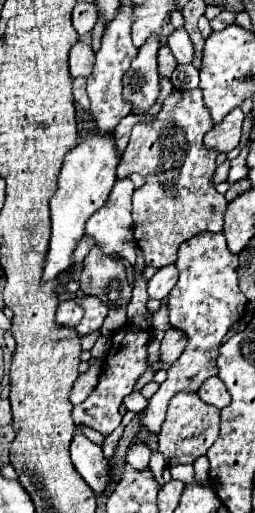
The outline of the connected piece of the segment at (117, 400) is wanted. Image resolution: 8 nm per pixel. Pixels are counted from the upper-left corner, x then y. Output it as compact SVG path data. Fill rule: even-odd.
M126 325L124 329L118 329L112 335L112 347L108 357L104 359L104 367L102 367L102 375L100 381L96 385L96 389L92 391L92 395L74 407L74 421L88 425L96 431L100 431L104 437L110 435L122 421L122 415L118 413L118 407L122 403L122 399L132 393L132 387L136 383L136 379L144 373L146 369L146 345L150 341L150 331L142 331L134 325Z

